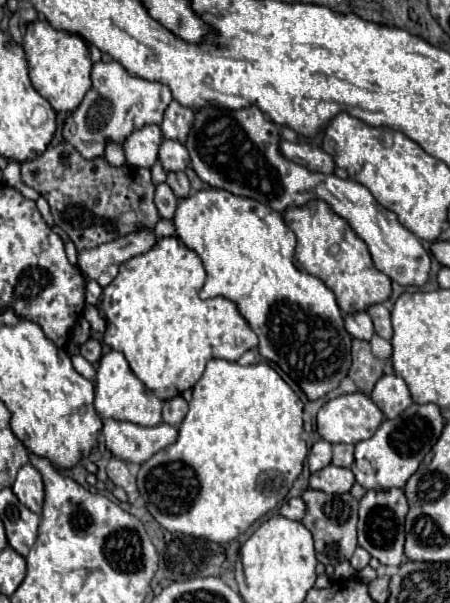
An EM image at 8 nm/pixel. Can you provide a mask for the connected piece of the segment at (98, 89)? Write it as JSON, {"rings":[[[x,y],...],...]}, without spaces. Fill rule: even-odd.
{"rings":[[[94,63],[92,65],[92,87],[88,89],[82,103],[66,117],[62,135],[64,139],[78,149],[84,159],[96,159],[104,155],[106,143],[114,141],[122,145],[126,137],[144,127],[144,125],[160,125],[162,115],[172,101],[172,93],[166,85],[146,81],[140,77],[132,77],[126,69],[116,63]],[[70,119],[74,125],[70,125]]]}

